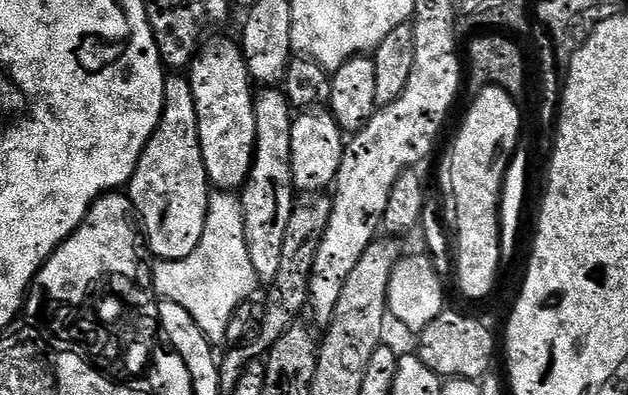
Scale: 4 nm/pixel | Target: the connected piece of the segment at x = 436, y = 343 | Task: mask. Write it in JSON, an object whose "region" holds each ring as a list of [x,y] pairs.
{"region":[[[444,308],[437,320],[432,320],[423,330],[418,331],[417,353],[423,363],[441,379],[474,378],[482,379],[488,373],[495,358],[495,338],[483,322],[462,314],[459,310]]]}

